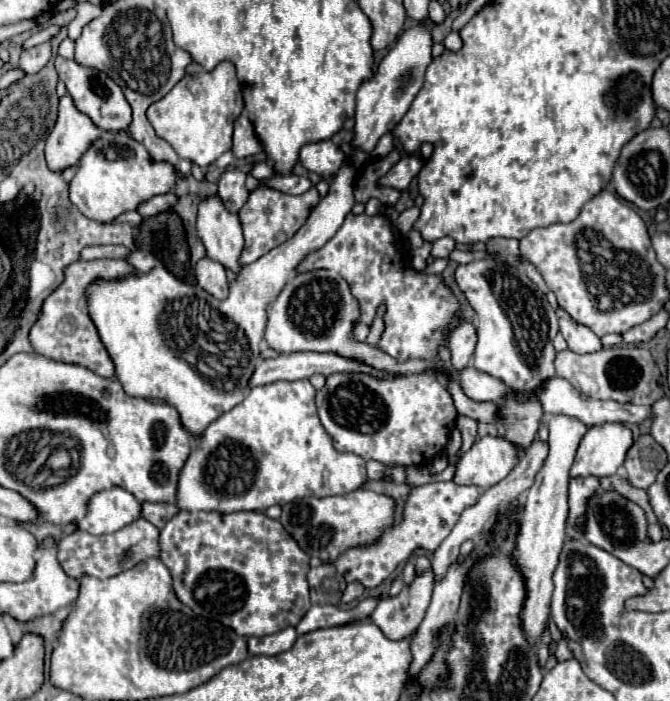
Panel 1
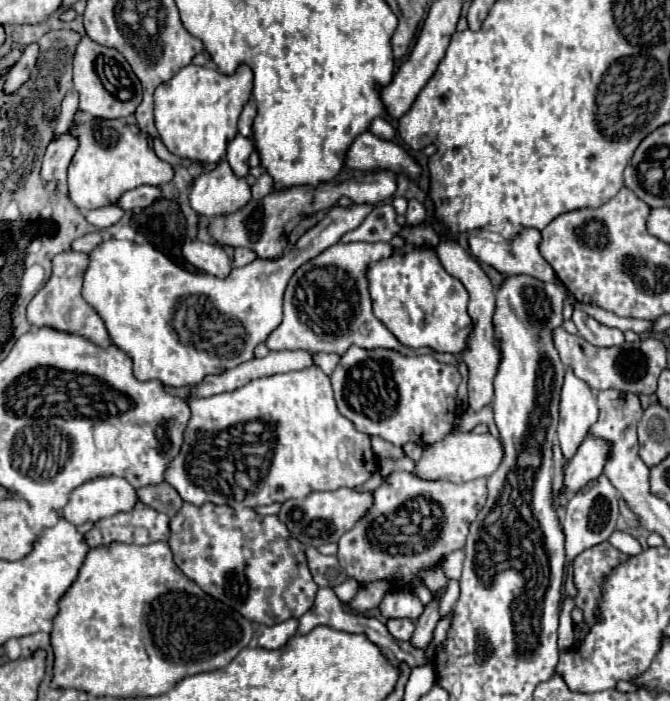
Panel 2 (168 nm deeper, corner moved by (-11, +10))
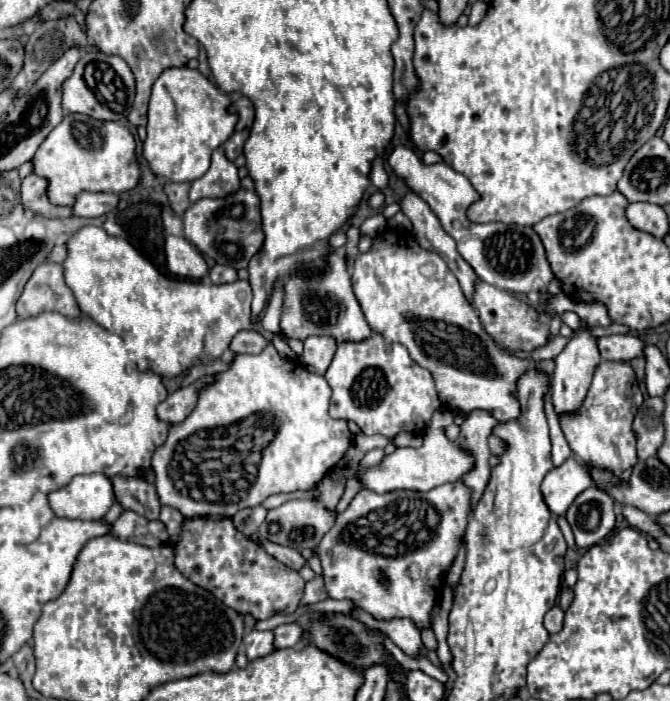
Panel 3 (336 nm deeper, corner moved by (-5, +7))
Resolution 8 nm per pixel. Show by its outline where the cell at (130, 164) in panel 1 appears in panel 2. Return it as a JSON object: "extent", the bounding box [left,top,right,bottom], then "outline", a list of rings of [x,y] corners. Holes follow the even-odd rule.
{"extent":[68,117,174,211],"outline":[[[88,117],[88,119],[80,121],[78,125],[70,127],[70,135],[74,135],[78,139],[78,149],[68,167],[68,197],[82,211],[112,205],[124,191],[130,191],[140,185],[164,185],[164,183],[170,183],[174,177],[172,165],[156,157],[150,135],[142,133],[134,123],[126,123],[122,119]]]}

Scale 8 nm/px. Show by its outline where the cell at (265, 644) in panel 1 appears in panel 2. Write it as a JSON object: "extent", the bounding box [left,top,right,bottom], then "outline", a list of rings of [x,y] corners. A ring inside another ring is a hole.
{"extent":[258,619,298,649],"outline":[[[286,619],[276,625],[258,625],[258,647],[278,649],[282,647],[298,629],[298,619]]]}

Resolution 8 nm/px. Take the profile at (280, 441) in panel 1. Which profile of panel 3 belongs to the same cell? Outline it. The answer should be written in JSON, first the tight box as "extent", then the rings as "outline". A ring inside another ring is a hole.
{"extent":[152,344,352,518],"outline":[[[272,344],[260,354],[236,356],[230,370],[220,372],[216,382],[200,392],[200,400],[190,416],[172,426],[168,440],[156,450],[152,460],[160,502],[188,518],[202,514],[234,516],[242,508],[262,504],[272,494],[318,486],[344,458],[352,442],[348,424],[328,414],[330,396],[332,390],[324,376],[304,370],[300,362],[284,360]]]}

